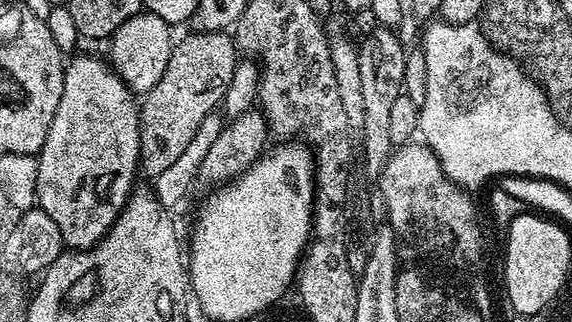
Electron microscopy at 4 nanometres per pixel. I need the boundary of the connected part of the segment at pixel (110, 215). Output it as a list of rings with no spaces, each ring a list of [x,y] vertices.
[[[76,54],[66,61],[63,96],[59,96],[59,108],[55,108],[51,128],[47,128],[47,140],[43,140],[43,148],[35,158],[36,205],[55,220],[69,250],[90,250],[113,227],[135,189],[133,181],[139,178],[141,161],[141,119],[138,99],[112,65],[104,57]]]

